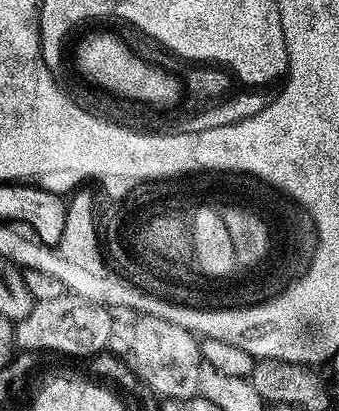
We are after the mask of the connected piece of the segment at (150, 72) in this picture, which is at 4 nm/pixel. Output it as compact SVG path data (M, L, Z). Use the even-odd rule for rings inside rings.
M94 32L93 36L82 43L79 55L82 71L105 93L108 91L126 98L128 102L154 107L168 105L170 100L174 100L174 92L170 92L174 84L170 84L170 80L162 76L161 68L137 59L135 52L114 34Z

